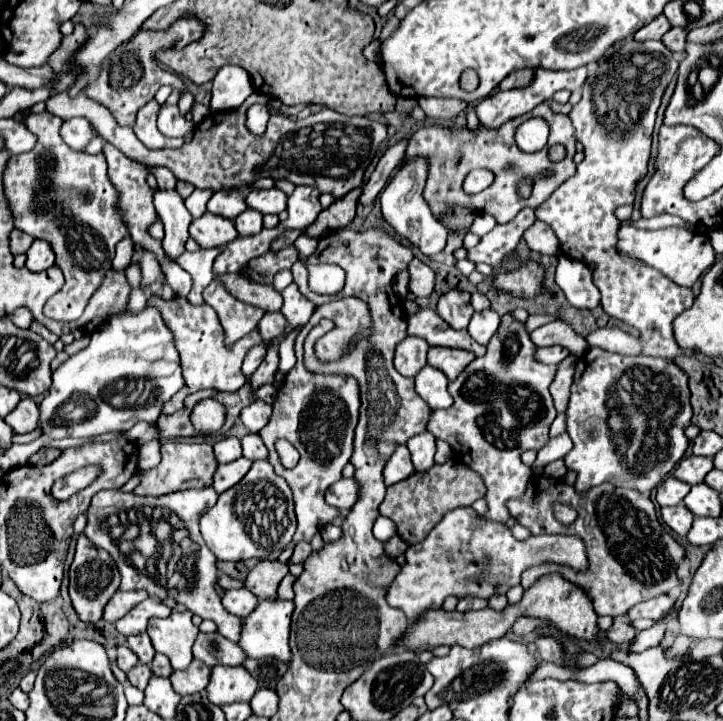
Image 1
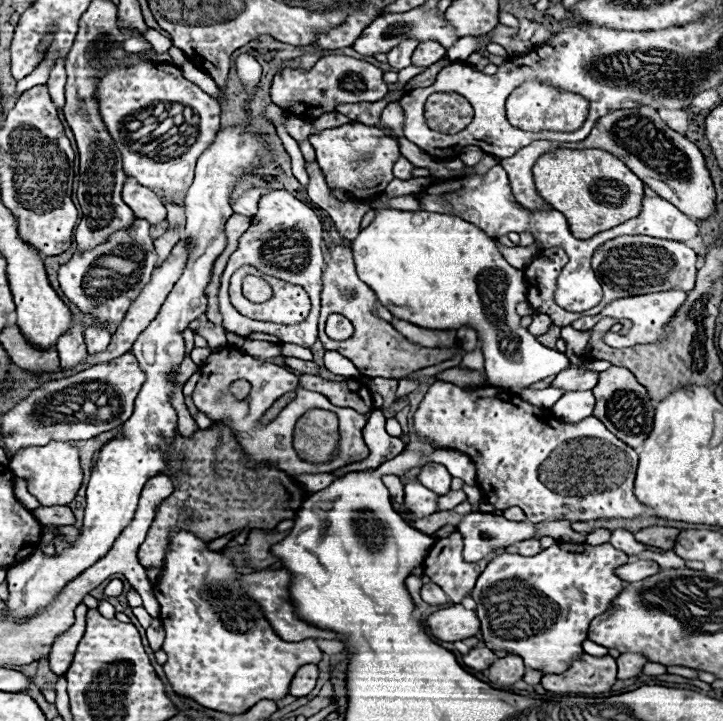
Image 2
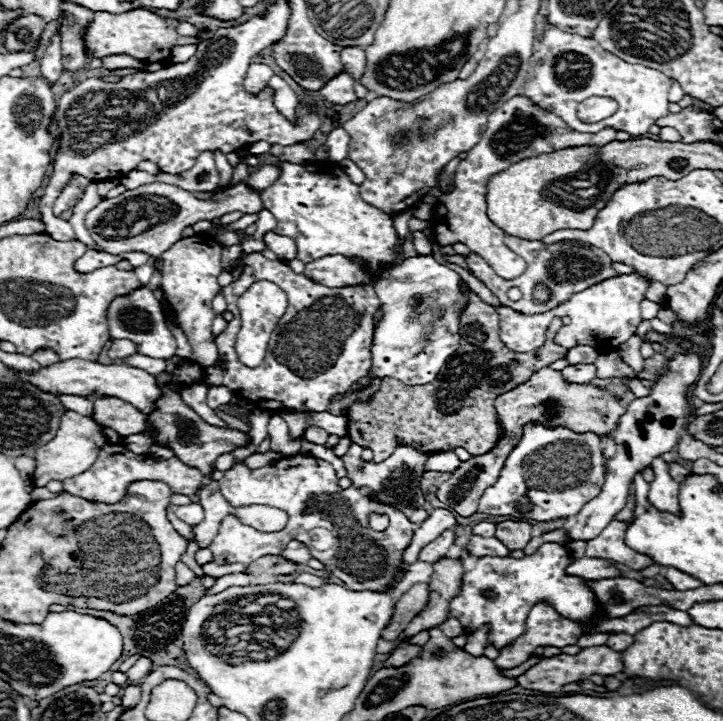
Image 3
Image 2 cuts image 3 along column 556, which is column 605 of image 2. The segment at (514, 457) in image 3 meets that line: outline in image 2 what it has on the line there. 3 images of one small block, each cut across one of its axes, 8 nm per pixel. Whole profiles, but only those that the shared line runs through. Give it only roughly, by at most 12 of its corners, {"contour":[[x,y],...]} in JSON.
{"contour":[[436,380],[414,414],[484,500],[534,524],[636,518],[638,456],[502,388]]}

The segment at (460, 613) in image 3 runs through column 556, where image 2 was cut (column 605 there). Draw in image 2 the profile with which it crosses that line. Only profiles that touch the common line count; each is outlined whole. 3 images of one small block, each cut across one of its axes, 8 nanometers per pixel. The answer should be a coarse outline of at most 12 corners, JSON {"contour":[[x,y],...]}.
{"contour":[[610,544],[494,556],[484,644],[564,672],[622,592]]}

